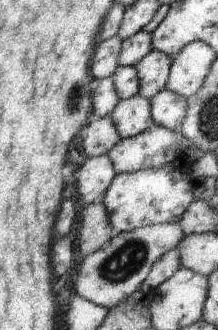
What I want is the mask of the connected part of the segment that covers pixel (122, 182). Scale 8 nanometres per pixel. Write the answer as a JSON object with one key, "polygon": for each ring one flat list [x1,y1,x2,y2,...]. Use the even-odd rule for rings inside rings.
{"polygon":[[176,167,116,174,103,199,114,234,163,223,178,224,188,206,195,200,192,193,195,181,189,174,189,170,178,170]]}

